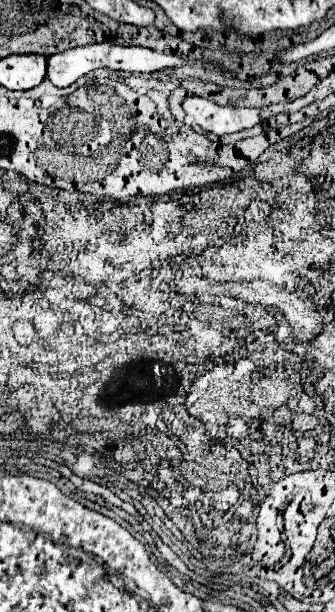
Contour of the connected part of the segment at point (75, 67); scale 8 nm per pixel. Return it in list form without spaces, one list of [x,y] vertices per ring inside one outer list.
[[[103,42],[103,44],[91,44],[91,46],[71,48],[71,50],[65,50],[61,54],[49,56],[47,58],[47,80],[51,80],[57,88],[67,88],[77,78],[81,78],[81,76],[85,76],[85,74],[89,74],[91,70],[97,70],[97,68],[129,70],[129,72],[137,72],[137,74],[149,74],[149,72],[155,72],[155,70],[181,66],[185,62],[187,60],[183,60],[179,56],[155,52],[155,50],[141,48],[141,46],[117,46],[117,44],[111,44],[111,42]]]

